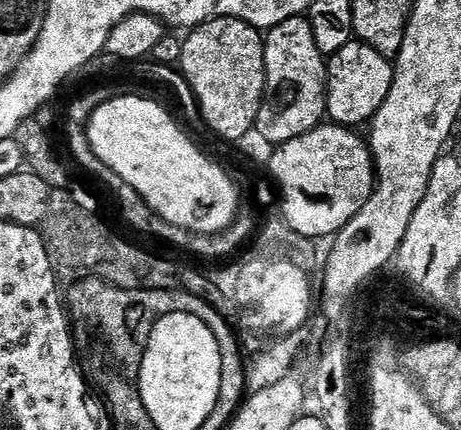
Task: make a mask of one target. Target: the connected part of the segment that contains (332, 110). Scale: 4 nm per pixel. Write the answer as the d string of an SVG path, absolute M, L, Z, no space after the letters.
M352 39L327 61L327 117L344 127L366 126L381 103L385 103L394 78L395 67L388 58L362 41Z

